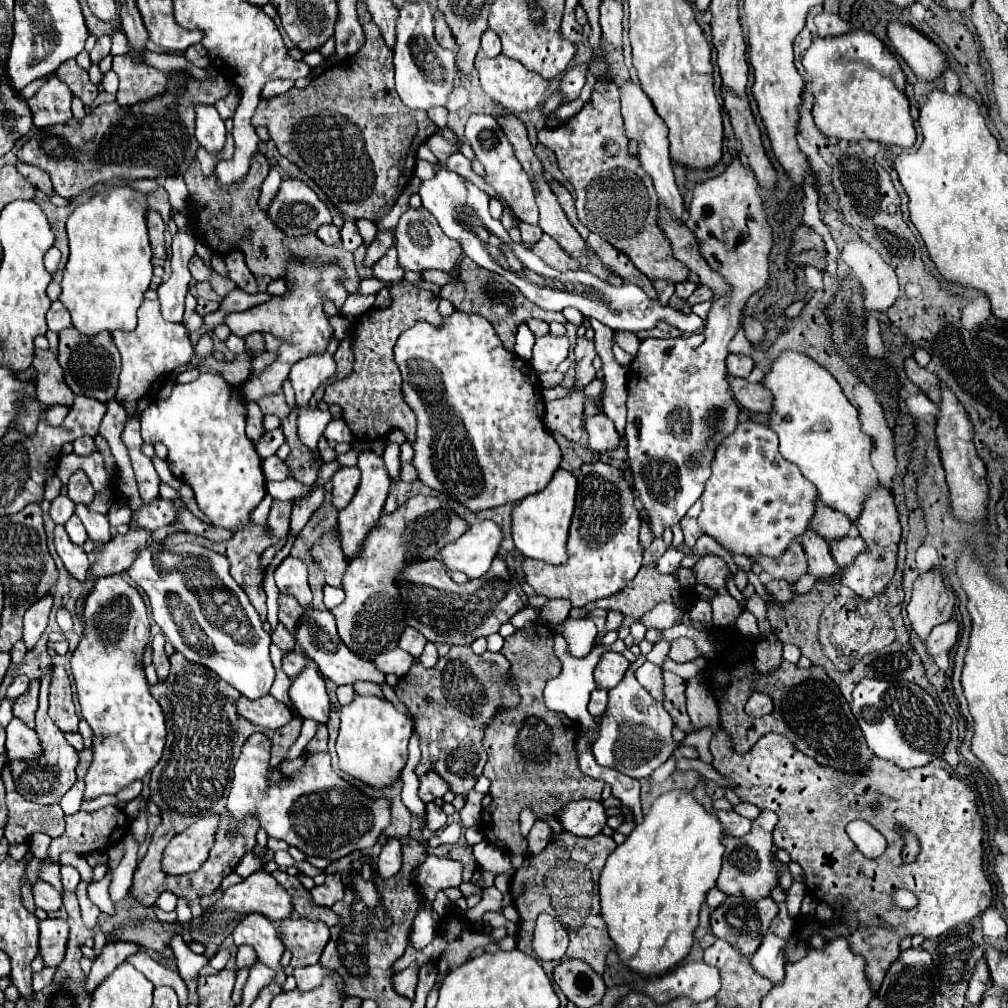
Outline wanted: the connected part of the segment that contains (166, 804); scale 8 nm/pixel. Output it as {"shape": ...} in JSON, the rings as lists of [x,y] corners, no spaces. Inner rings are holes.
{"shape":[[[172,654],[170,656],[170,674],[164,682],[156,682],[150,686],[150,694],[160,702],[164,714],[166,714],[166,726],[168,726],[168,740],[166,740],[166,748],[164,748],[164,758],[162,762],[156,766],[156,770],[152,770],[152,780],[150,780],[150,800],[154,800],[154,804],[160,808],[162,812],[162,824],[154,830],[152,834],[152,842],[148,846],[148,852],[144,856],[144,860],[140,862],[140,866],[134,872],[134,884],[130,888],[130,892],[142,896],[142,898],[150,898],[156,900],[164,890],[172,890],[176,896],[184,896],[186,900],[194,900],[200,898],[204,894],[212,894],[224,876],[228,876],[236,864],[240,862],[240,858],[246,852],[252,852],[252,844],[256,844],[256,822],[248,822],[248,826],[240,828],[240,834],[236,838],[232,838],[232,842],[228,842],[228,838],[224,838],[224,830],[228,828],[228,824],[222,822],[222,818],[226,816],[224,810],[224,802],[228,796],[228,782],[232,780],[232,768],[240,756],[240,748],[242,744],[248,740],[248,736],[252,736],[254,732],[260,731],[271,740],[271,759],[270,768],[277,766],[285,758],[289,748],[298,740],[300,736],[300,728],[302,722],[292,719],[286,726],[282,726],[278,730],[268,730],[261,726],[250,726],[250,722],[244,722],[242,718],[238,718],[236,714],[236,698],[240,696],[240,692],[230,686],[228,682],[220,680],[216,674],[212,674],[208,668],[188,662],[182,654]],[[208,814],[218,814],[220,816],[220,826],[216,830],[216,840],[214,846],[210,850],[208,860],[192,874],[182,874],[182,876],[170,876],[162,870],[162,856],[164,856],[164,848],[168,846],[168,842],[180,834],[182,830],[186,830],[192,822],[196,822],[198,818]]]}

